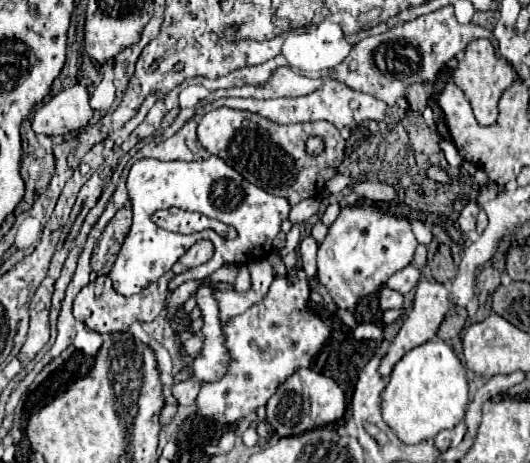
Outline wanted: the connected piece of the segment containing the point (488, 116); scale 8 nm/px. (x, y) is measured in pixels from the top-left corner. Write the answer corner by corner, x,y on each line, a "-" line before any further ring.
478,38
478,40
472,40
468,44
464,56
458,60
458,66
456,66
452,78
454,78
454,84
468,98
478,124
492,126
496,122
496,118
498,118
498,108
496,108
498,106
498,98
514,82
514,70
512,70
512,66
506,60
496,56
496,50
494,50
490,40

